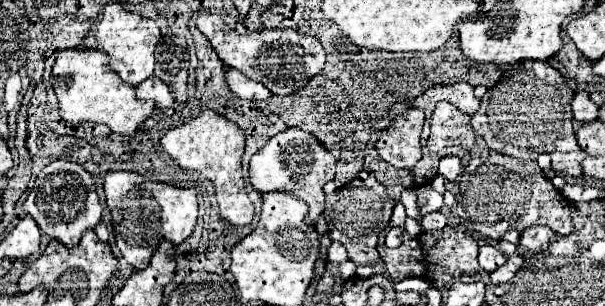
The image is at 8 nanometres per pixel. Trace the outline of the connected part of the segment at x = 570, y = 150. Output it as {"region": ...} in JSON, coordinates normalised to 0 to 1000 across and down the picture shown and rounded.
{"region":[[[864,196],[835,216],[828,261],[802,301],[792,359],[779,379],[788,438],[805,464],[805,484],[858,516],[884,523],[904,497],[914,523],[914,556],[931,575],[964,575],[960,529],[970,497],[954,471],[947,438],[944,327],[950,301],[937,281],[934,255],[907,216],[907,203]]]}

